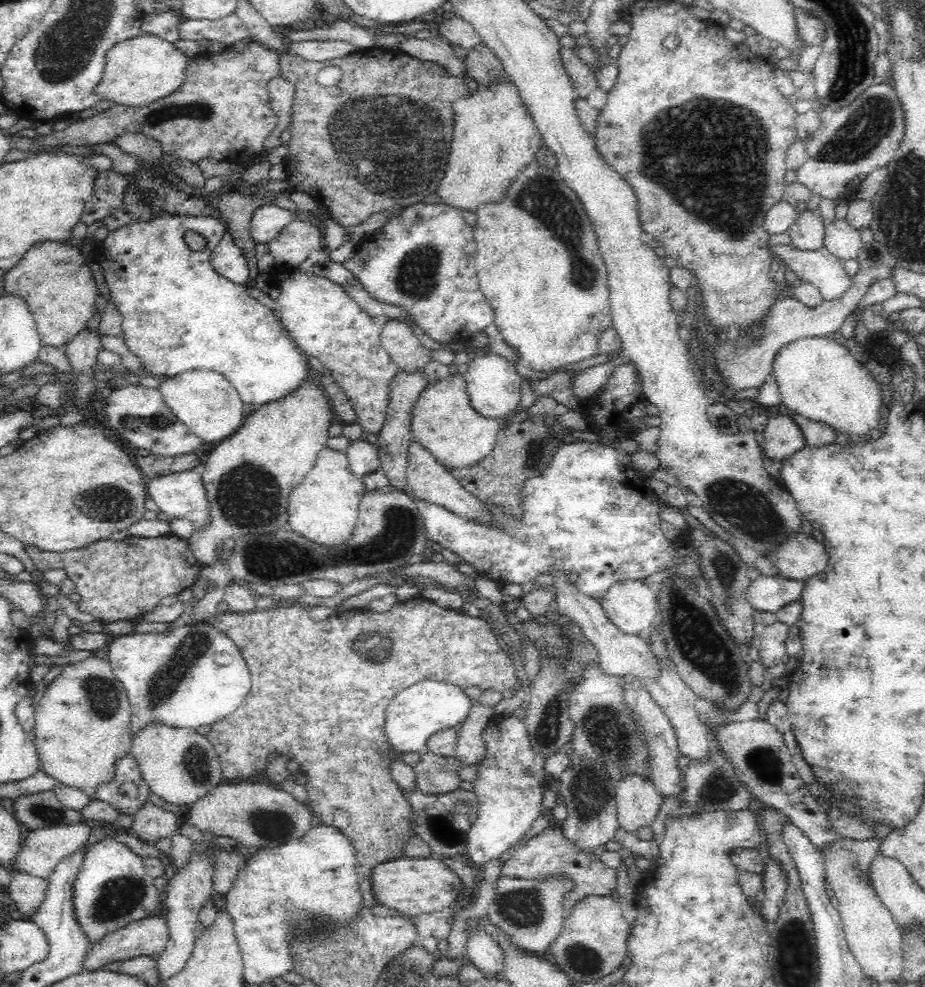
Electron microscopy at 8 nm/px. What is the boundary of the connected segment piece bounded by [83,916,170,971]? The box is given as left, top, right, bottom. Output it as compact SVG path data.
M158 916L128 923L128 926L106 935L100 942L96 942L95 945L91 946L90 954L86 954L83 960L83 968L86 971L98 971L100 966L108 964L108 962L128 960L140 955L150 957L154 953L160 954L165 949L169 936L167 920Z

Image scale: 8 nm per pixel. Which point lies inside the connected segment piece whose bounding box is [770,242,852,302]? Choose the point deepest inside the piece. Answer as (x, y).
(820, 268)

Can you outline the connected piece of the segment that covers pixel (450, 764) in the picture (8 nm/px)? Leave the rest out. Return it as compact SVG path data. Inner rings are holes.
M423 751L420 761L414 766L416 788L424 794L446 794L460 789L462 779L459 770L464 763L457 756L442 756Z

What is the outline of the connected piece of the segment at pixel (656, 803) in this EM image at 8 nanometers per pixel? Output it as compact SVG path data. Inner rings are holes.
M628 776L614 787L618 828L636 834L650 827L664 800L654 790L654 784L641 776Z

